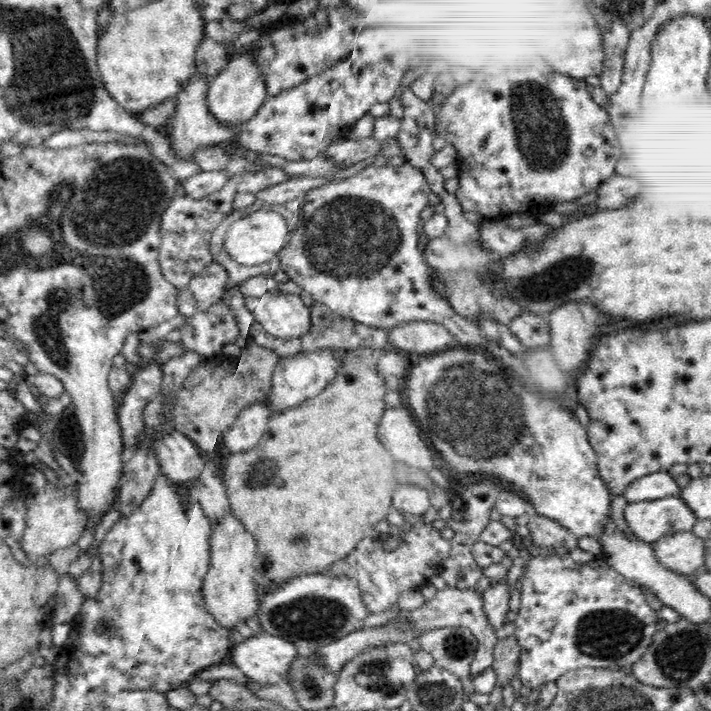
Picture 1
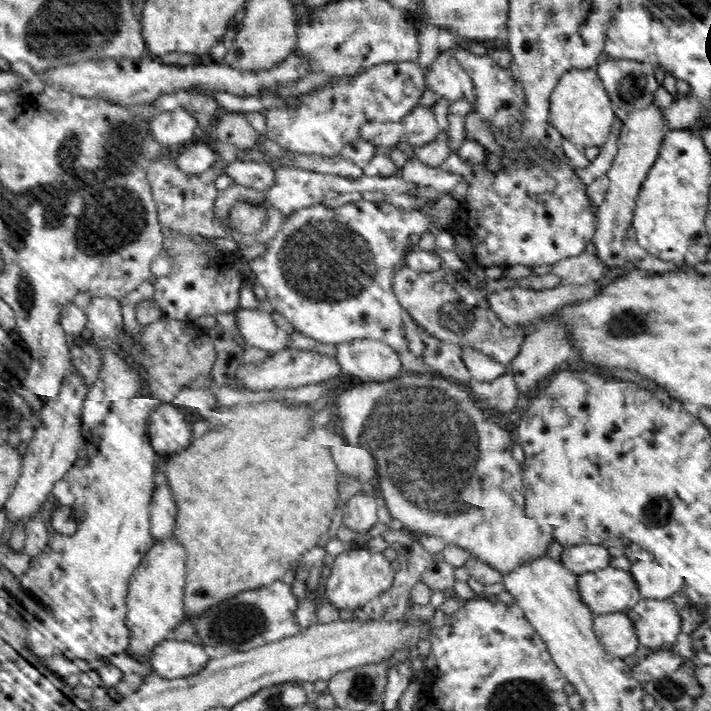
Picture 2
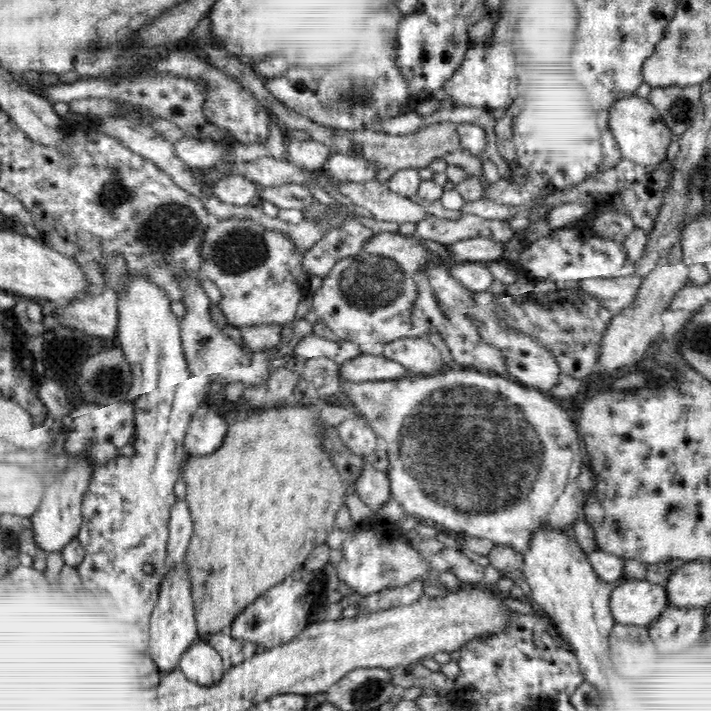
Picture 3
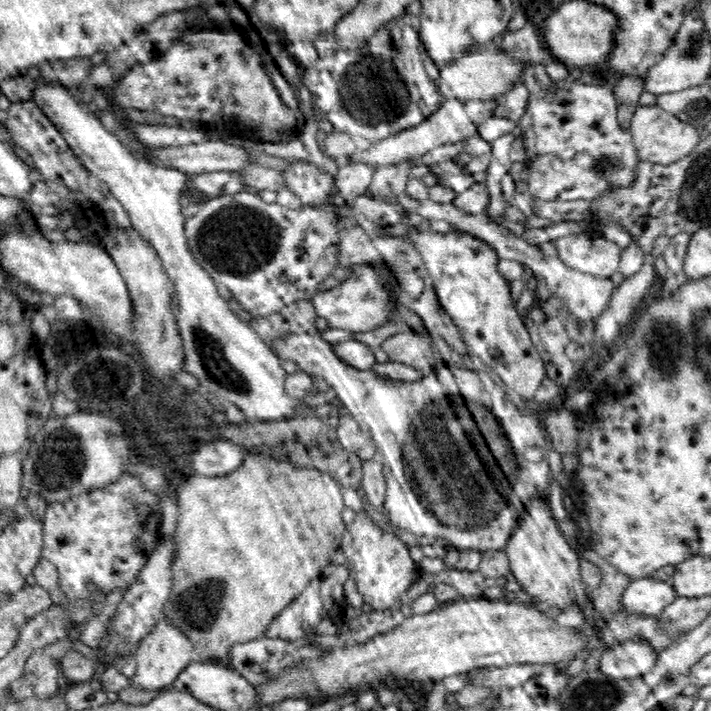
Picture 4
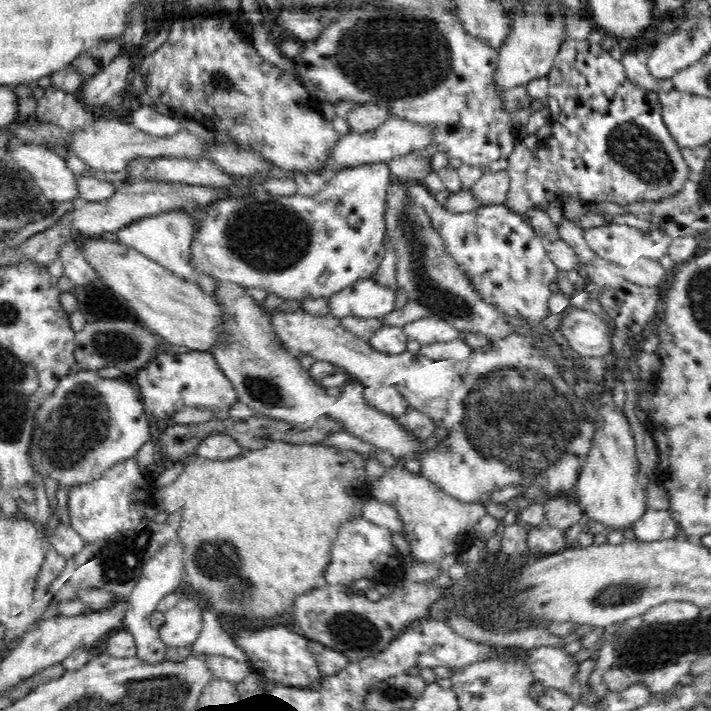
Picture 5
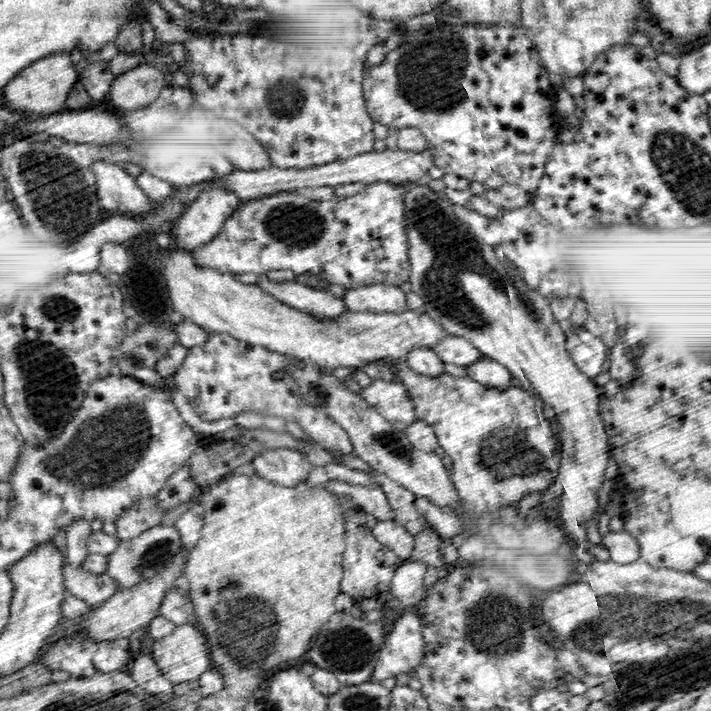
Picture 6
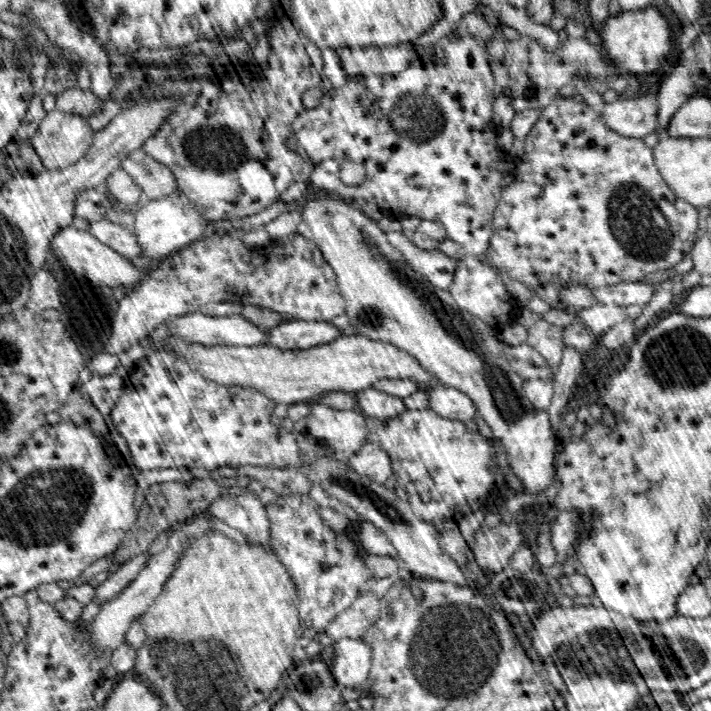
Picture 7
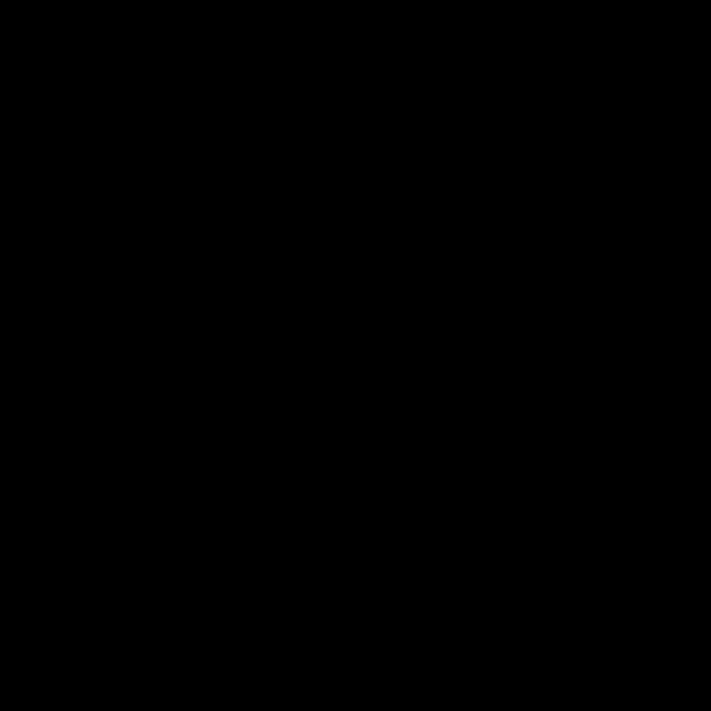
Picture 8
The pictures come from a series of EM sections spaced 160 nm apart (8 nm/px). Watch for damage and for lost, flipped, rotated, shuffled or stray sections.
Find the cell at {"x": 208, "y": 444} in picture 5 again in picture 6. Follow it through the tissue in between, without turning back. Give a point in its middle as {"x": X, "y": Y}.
{"x": 287, "y": 468}

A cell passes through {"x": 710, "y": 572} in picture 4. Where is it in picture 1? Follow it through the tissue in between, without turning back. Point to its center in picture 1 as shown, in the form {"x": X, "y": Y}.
{"x": 710, "y": 497}

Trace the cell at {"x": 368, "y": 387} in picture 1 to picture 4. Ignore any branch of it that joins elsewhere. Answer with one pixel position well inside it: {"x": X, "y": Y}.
{"x": 255, "y": 541}

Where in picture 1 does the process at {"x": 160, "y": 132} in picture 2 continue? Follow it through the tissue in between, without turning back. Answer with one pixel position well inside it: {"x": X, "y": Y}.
{"x": 192, "y": 127}

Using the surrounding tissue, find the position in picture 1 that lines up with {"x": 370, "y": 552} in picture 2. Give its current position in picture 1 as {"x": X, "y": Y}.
{"x": 431, "y": 526}

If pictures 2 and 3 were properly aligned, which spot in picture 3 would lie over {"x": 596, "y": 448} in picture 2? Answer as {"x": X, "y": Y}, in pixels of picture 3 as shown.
{"x": 663, "y": 460}

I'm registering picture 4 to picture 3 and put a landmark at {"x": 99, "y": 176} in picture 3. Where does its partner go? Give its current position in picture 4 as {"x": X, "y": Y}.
{"x": 114, "y": 156}

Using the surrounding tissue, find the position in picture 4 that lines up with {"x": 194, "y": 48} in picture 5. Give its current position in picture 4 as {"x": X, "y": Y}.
{"x": 197, "y": 70}

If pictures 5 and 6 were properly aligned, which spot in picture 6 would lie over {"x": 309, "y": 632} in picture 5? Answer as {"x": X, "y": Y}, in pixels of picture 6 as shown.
{"x": 306, "y": 651}

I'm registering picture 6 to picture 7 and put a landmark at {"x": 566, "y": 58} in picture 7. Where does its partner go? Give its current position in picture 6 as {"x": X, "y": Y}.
{"x": 632, "y": 24}

